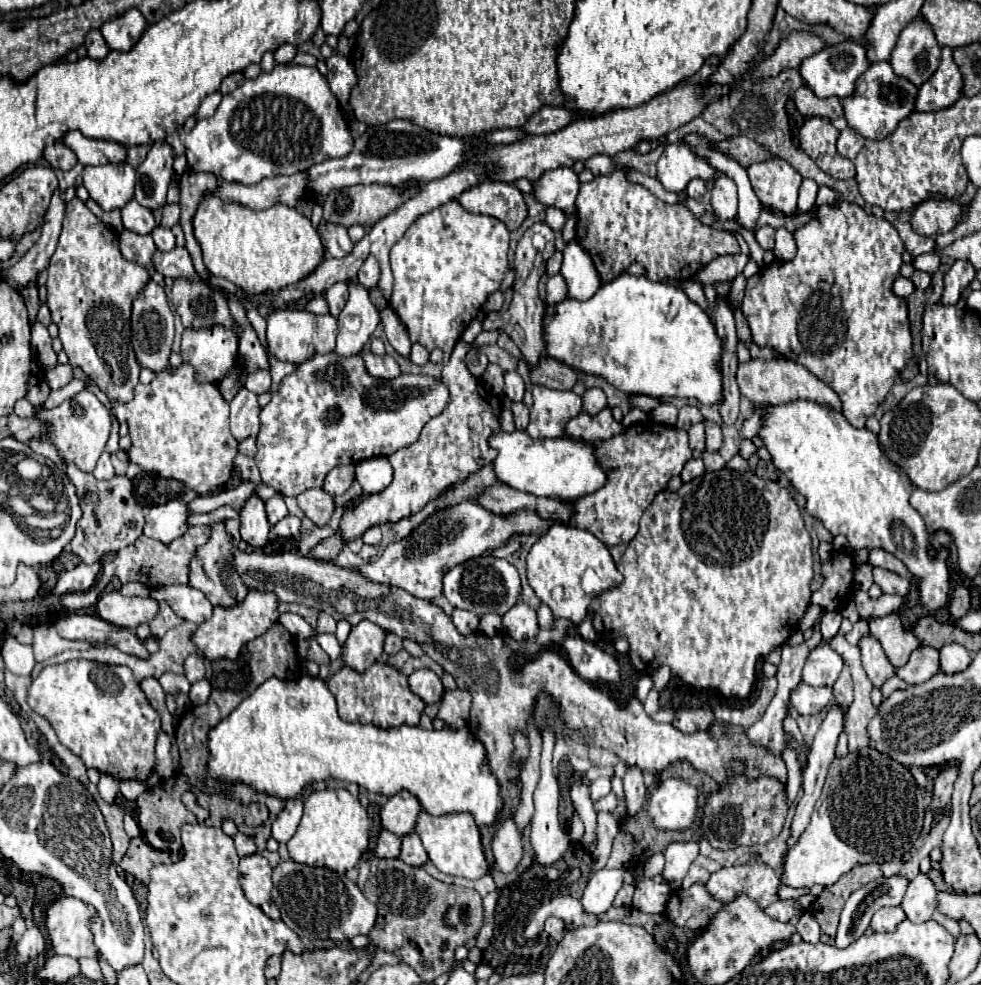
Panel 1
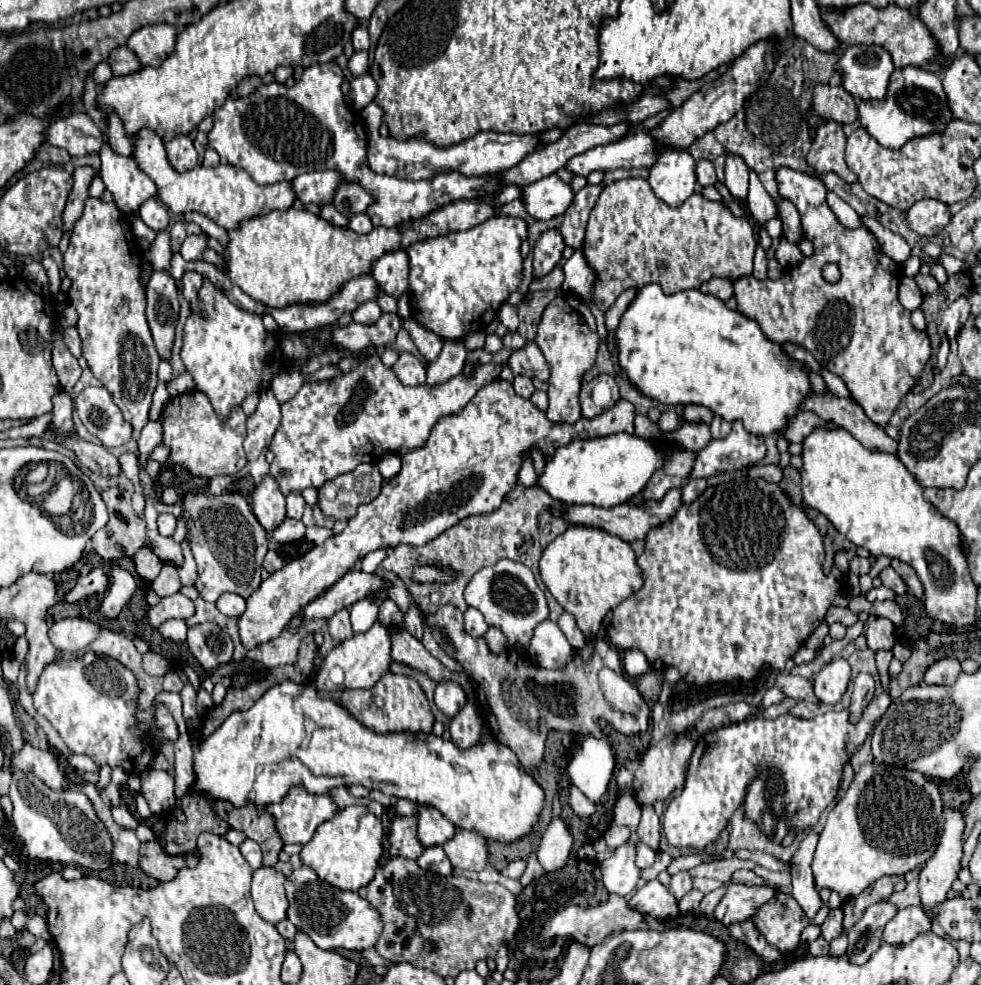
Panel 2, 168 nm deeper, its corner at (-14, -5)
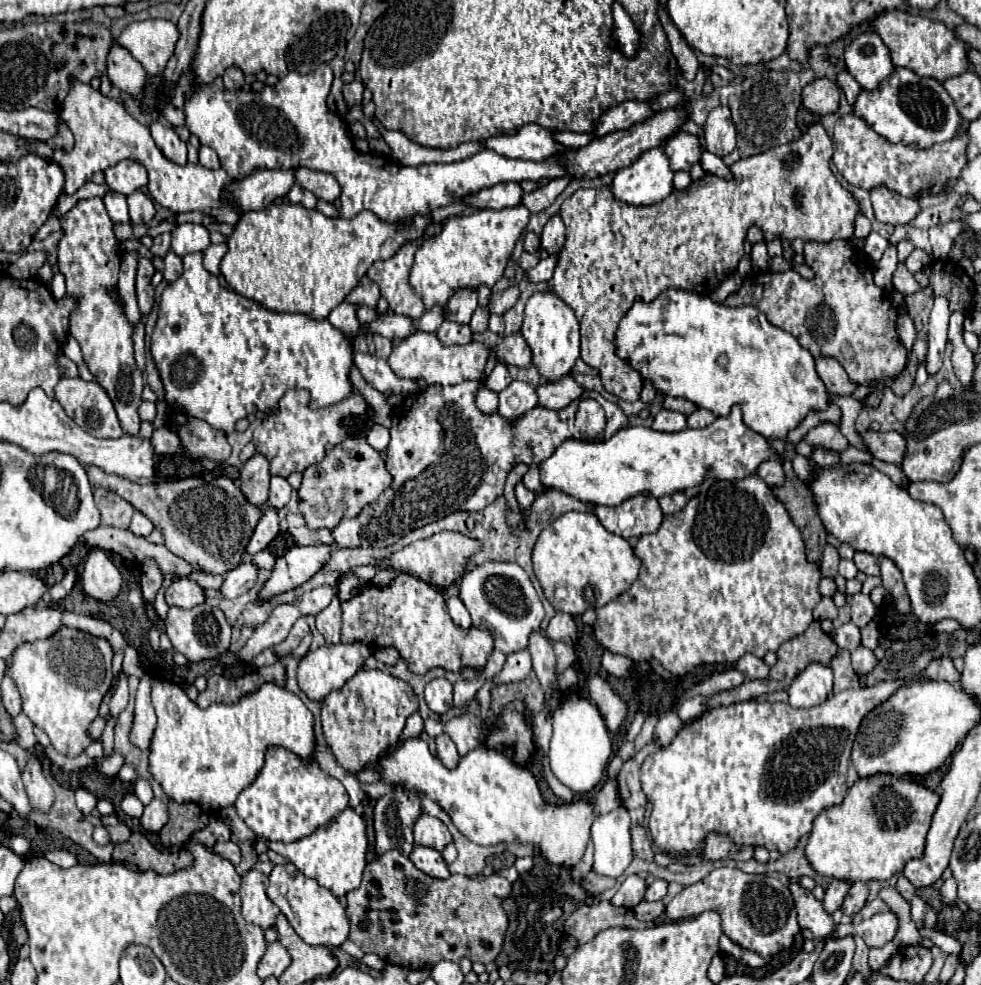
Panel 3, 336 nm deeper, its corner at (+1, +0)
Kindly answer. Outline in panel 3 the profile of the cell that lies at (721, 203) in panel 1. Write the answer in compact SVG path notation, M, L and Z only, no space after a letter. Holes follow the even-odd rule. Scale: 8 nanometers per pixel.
M716 106L704 124L704 138L706 150L716 156L726 156L736 146L736 128L730 118L728 106Z

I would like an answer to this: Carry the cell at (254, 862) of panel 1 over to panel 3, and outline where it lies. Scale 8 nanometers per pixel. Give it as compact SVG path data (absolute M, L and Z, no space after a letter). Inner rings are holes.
M250 870L248 874L242 876L242 886L240 886L240 896L242 896L242 916L246 922L252 922L260 928L270 928L276 922L278 916L278 906L270 902L266 896L266 886L268 886L268 876L262 872Z

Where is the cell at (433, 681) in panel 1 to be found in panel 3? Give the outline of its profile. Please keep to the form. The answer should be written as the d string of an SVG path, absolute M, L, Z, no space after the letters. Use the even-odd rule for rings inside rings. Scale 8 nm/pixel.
M436 678L426 684L426 704L436 714L446 714L452 708L452 682Z

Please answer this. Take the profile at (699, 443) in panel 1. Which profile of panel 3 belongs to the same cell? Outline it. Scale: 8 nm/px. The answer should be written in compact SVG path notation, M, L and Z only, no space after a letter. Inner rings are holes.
M662 408L662 410L656 414L652 428L654 428L654 430L660 430L660 432L680 432L680 430L686 430L688 424L686 424L686 416L684 416L684 414Z

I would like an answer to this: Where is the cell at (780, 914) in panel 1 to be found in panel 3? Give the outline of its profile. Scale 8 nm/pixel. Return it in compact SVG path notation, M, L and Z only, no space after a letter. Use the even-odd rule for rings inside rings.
M730 866L716 868L700 882L676 894L674 900L666 906L666 916L670 920L682 920L688 916L698 916L706 910L714 910L720 914L722 932L732 942L764 958L774 956L784 948L790 948L794 936L800 932L788 884L782 884L778 878L766 874L746 874Z

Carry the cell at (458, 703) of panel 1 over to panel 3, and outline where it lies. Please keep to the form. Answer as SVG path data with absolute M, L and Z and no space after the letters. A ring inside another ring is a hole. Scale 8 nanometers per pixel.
M440 734L436 738L436 750L438 750L438 758L440 762L446 766L446 768L456 768L458 762L460 762L460 756L458 756L458 750L456 750L456 744L450 740L448 734Z

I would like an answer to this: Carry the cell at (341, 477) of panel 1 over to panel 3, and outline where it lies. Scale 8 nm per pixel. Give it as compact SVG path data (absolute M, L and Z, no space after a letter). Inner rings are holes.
M348 436L338 446L326 450L326 458L314 466L308 466L302 474L298 488L298 508L310 530L336 528L342 518L356 518L364 506L374 502L392 482L392 474L386 470L386 462L378 450L374 450L366 438Z

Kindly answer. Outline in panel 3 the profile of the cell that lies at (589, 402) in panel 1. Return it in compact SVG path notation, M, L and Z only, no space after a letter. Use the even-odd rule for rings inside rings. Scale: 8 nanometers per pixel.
M564 376L556 382L536 386L538 404L544 408L552 408L552 410L560 410L560 408L568 406L568 402L580 398L582 392L584 390L570 376Z

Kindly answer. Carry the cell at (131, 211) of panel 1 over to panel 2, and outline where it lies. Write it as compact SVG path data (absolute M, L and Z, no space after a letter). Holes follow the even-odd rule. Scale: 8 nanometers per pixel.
M155 197L147 199L147 201L141 205L139 217L143 219L143 223L145 223L149 229L153 229L153 231L157 231L157 233L159 233L159 231L165 231L167 225L169 225L167 207L165 207L159 199L155 199Z

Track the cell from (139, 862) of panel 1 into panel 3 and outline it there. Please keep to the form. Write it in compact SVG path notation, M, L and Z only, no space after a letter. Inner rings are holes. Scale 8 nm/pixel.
M132 834L128 842L116 844L112 852L114 862L128 862L138 866L138 870L154 870L158 874L176 872L168 852L154 848L144 834Z

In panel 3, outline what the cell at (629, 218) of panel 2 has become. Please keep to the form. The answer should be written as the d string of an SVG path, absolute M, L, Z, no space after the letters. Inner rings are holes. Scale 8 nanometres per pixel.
M814 124L800 140L734 162L730 166L732 180L706 172L704 178L694 180L684 190L672 190L672 194L658 204L628 206L624 202L616 202L608 186L580 188L562 202L560 218L566 226L566 244L558 254L556 270L548 280L548 288L574 310L582 336L580 358L598 370L602 384L610 394L626 402L640 398L642 376L630 366L628 360L616 354L614 342L618 324L634 300L652 302L668 288L710 296L720 286L720 282L732 276L738 268L738 262L744 256L744 240L750 226L758 226L766 242L772 242L774 238L784 238L788 242L794 242L796 238L804 242L830 242L848 240L854 236L854 220L860 214L860 206L858 200L832 174L830 160L832 140L822 124ZM796 194L802 194L802 210L798 210Z

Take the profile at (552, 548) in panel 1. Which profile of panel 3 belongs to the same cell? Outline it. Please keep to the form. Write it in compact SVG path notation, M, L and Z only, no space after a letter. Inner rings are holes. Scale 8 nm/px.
M568 512L546 526L534 546L532 562L550 604L572 616L580 616L586 608L600 608L624 594L640 570L640 560L628 540L608 532L592 512ZM558 584L564 584L568 590L564 600L556 598Z

